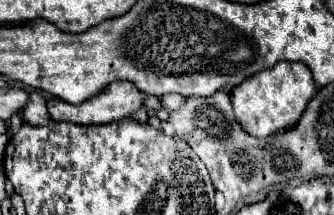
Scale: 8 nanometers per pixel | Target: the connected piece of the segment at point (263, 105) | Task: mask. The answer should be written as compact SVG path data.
M279 62L271 70L263 70L247 80L243 80L239 86L231 92L231 104L235 112L235 120L241 124L241 128L257 138L267 138L275 132L281 132L285 128L291 128L301 118L305 106L317 92L317 86L313 82L313 76L309 68L301 62Z

